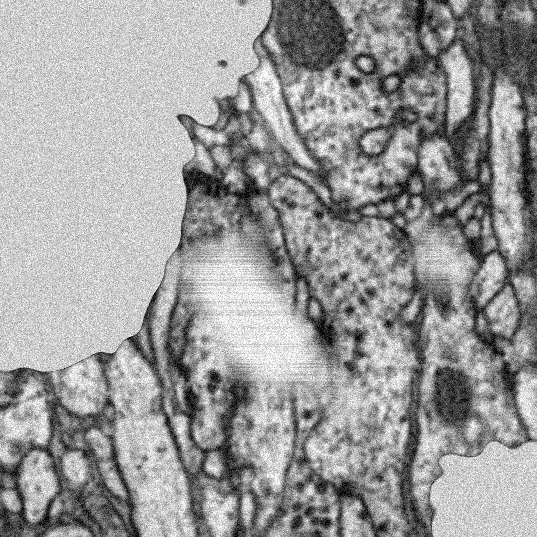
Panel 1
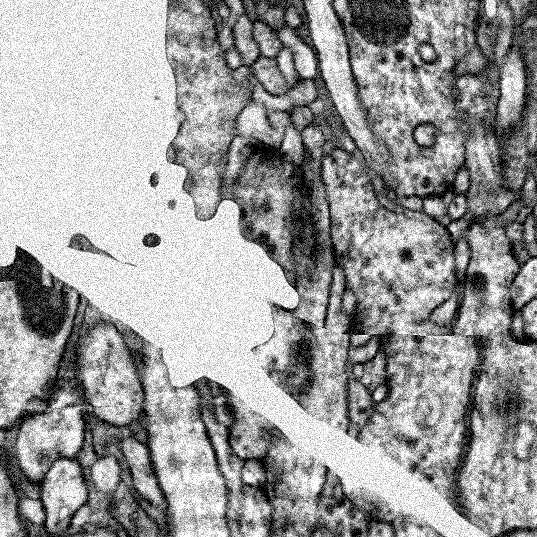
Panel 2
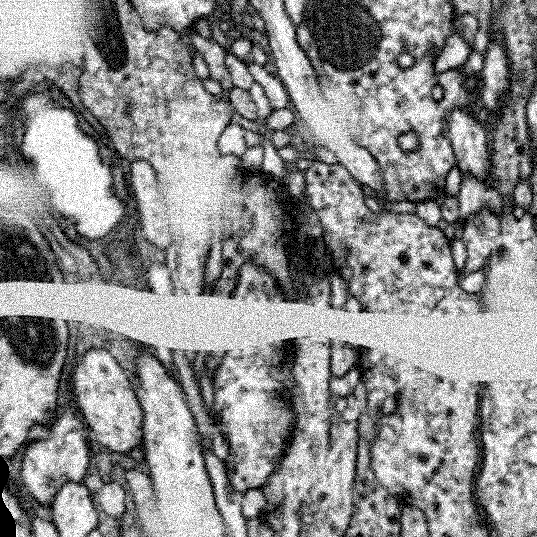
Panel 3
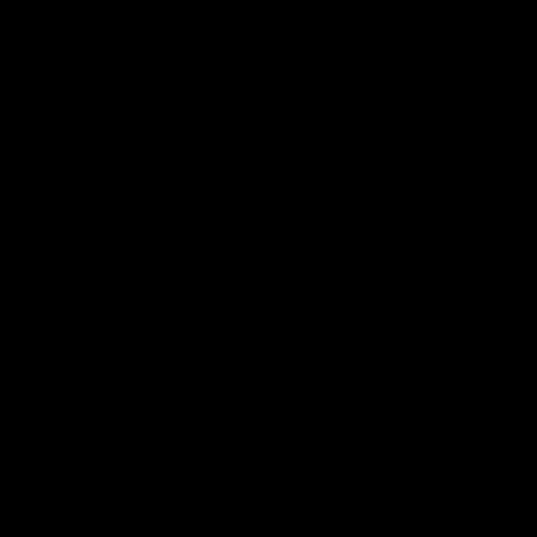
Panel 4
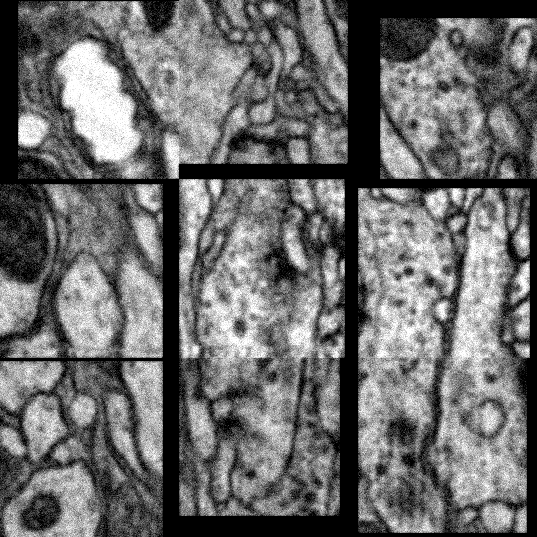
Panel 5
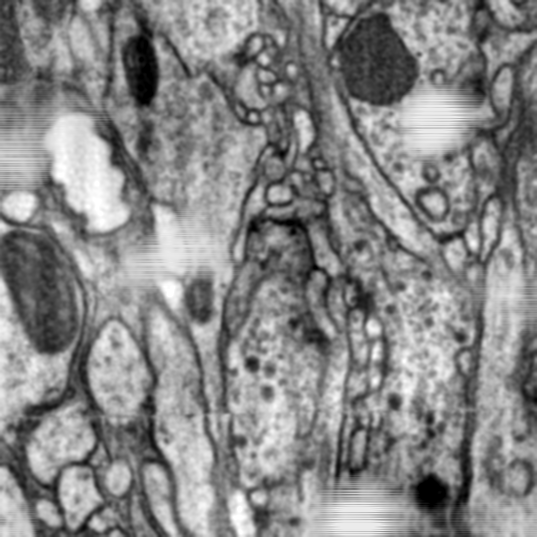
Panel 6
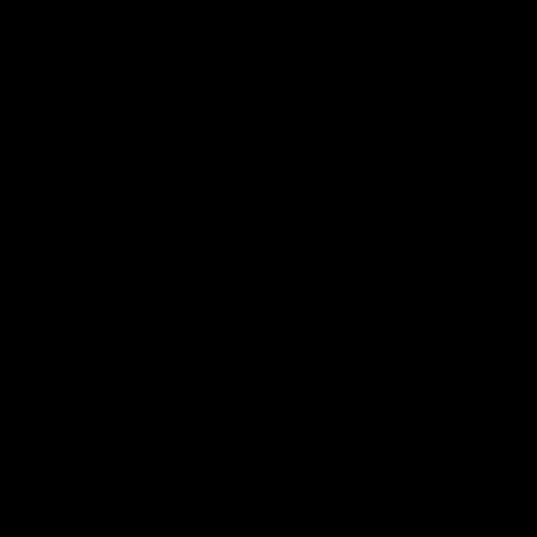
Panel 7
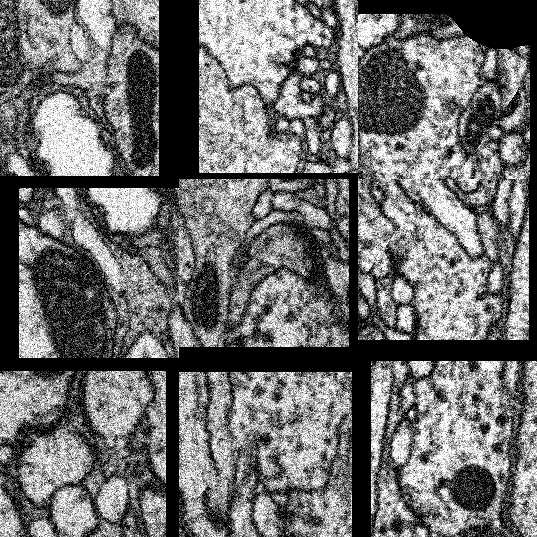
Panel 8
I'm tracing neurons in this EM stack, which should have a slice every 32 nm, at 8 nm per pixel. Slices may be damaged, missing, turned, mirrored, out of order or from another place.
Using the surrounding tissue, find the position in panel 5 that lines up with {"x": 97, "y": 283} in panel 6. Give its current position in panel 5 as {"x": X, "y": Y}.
{"x": 70, "y": 215}

